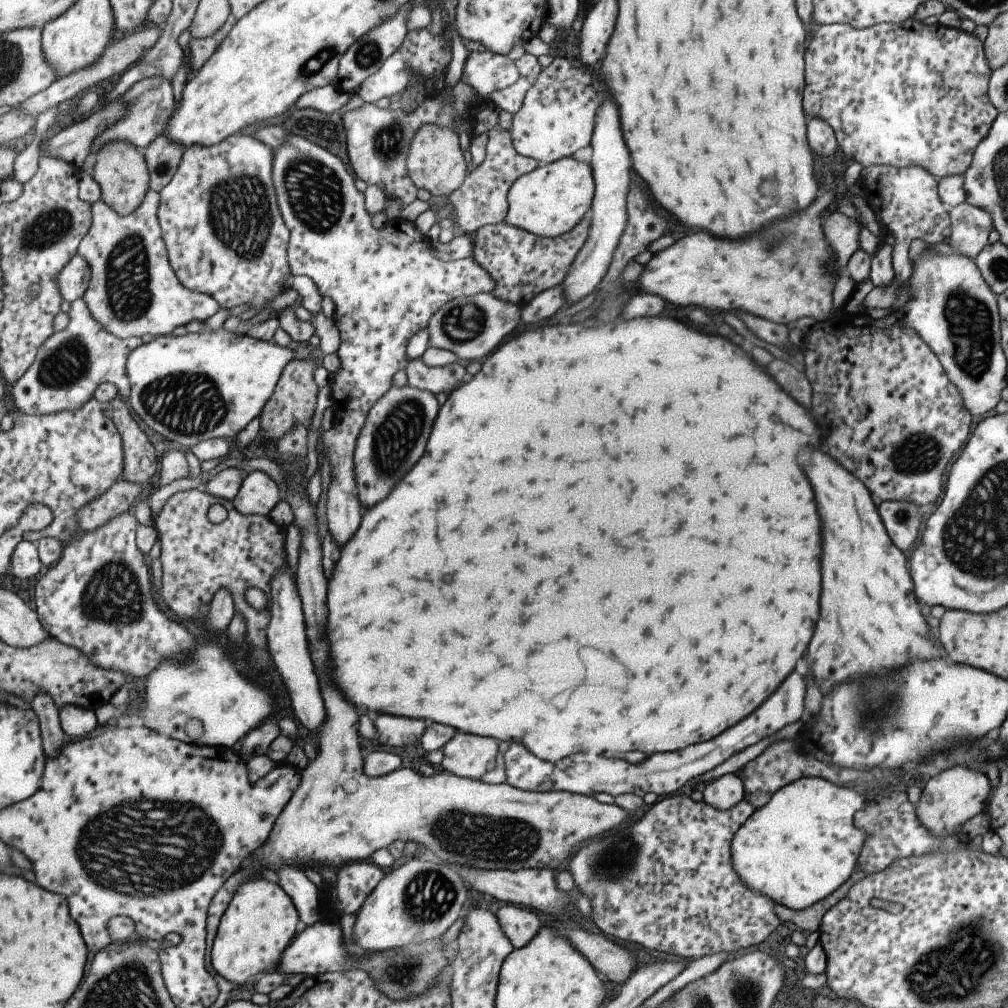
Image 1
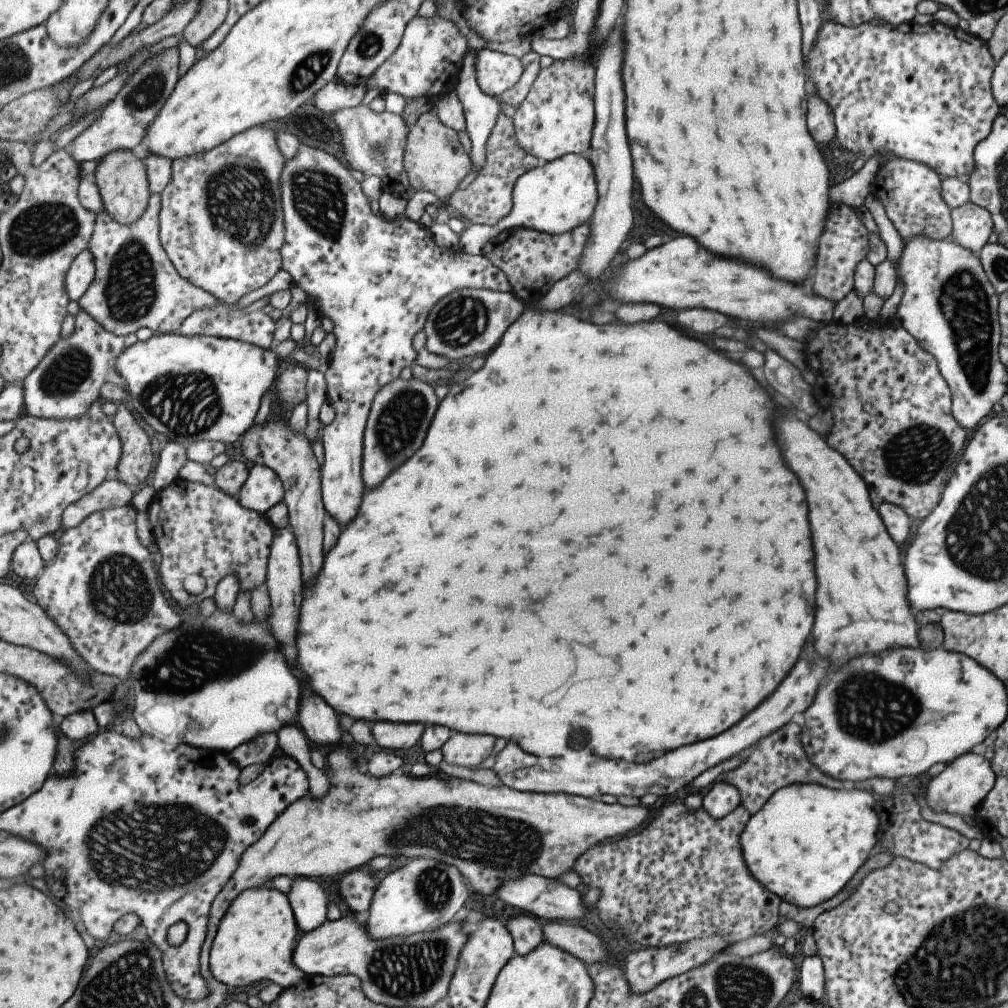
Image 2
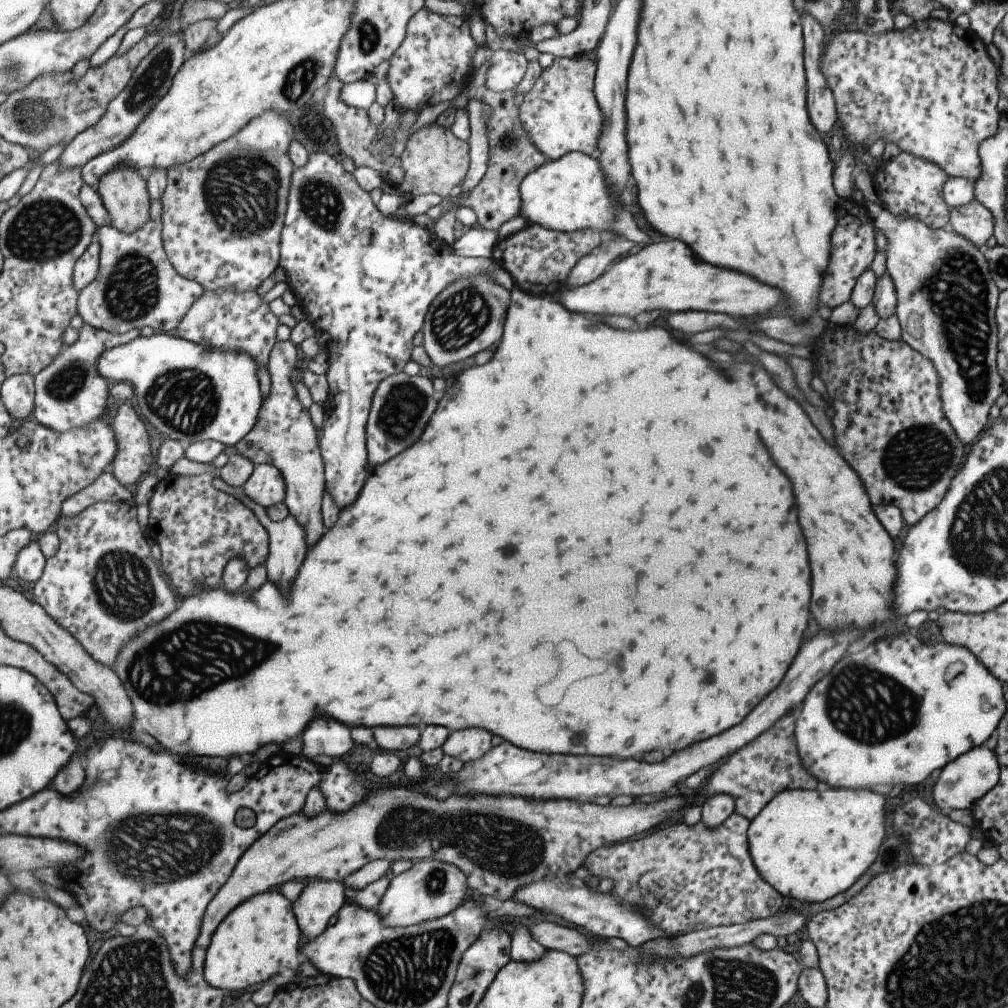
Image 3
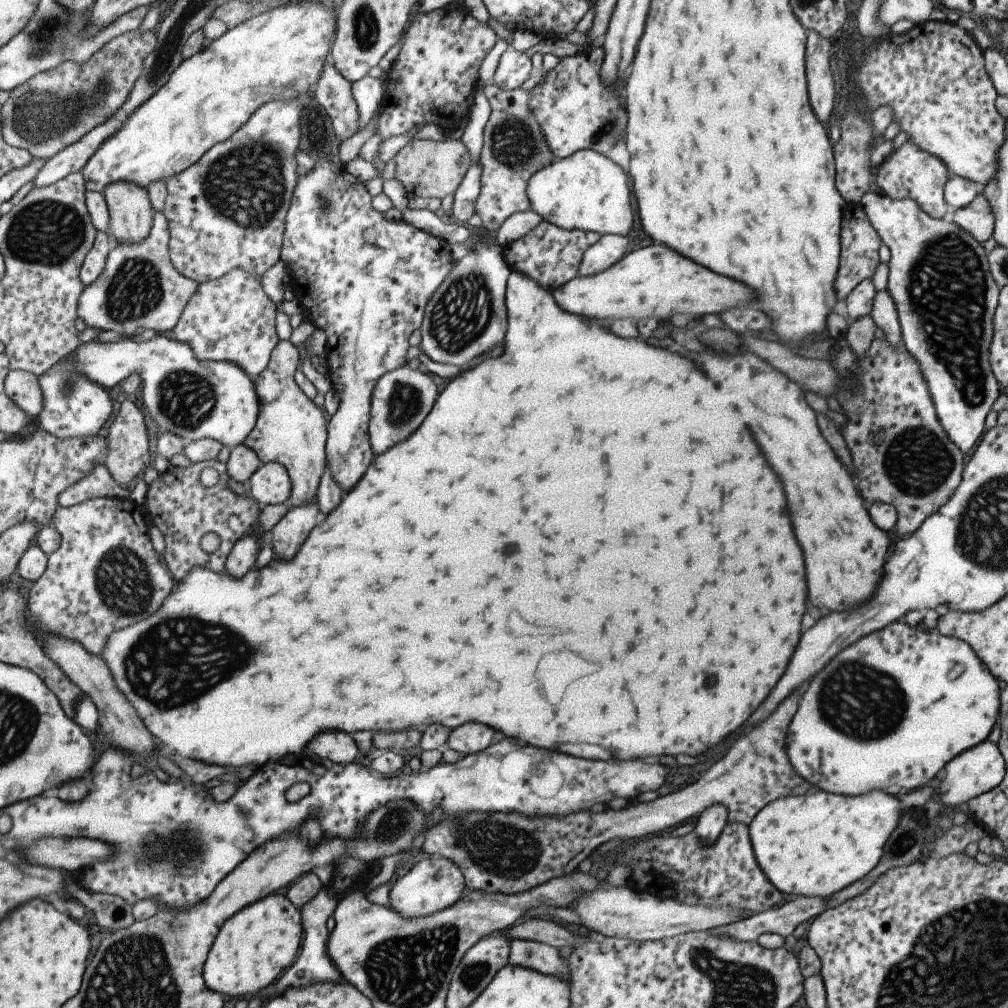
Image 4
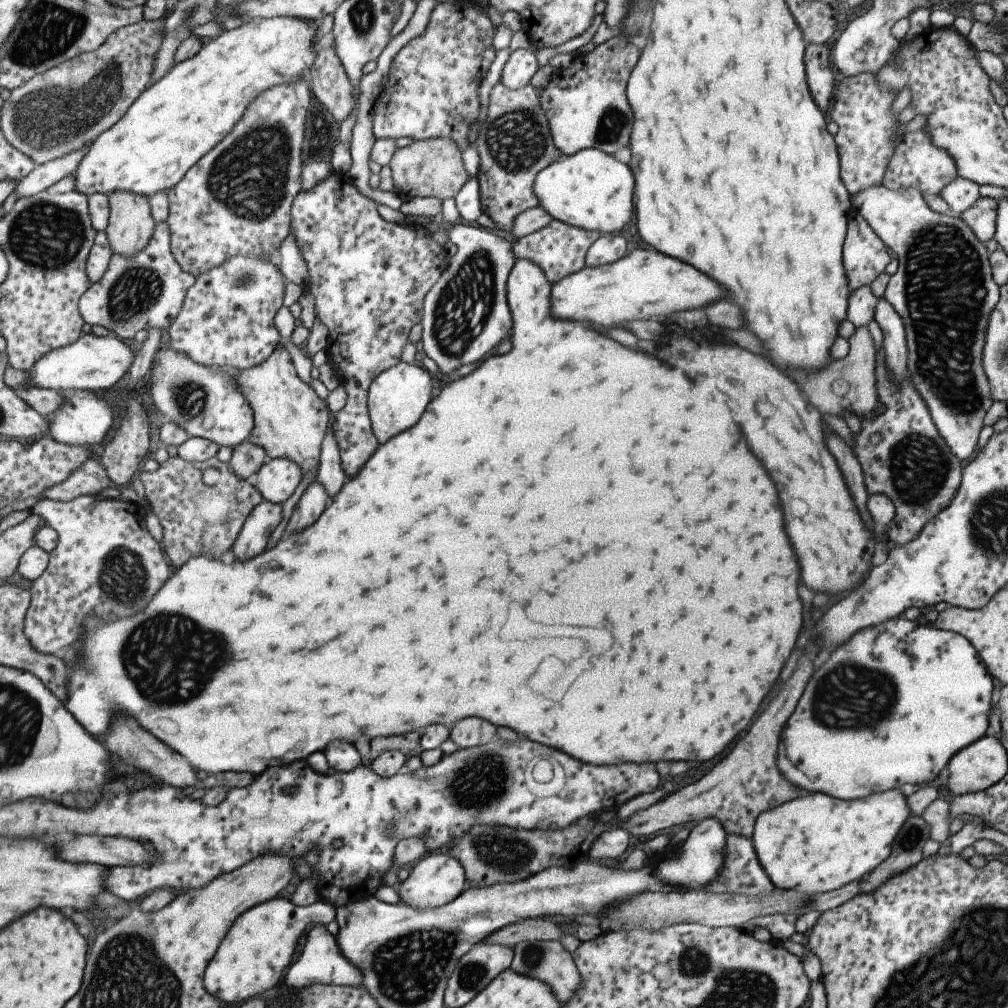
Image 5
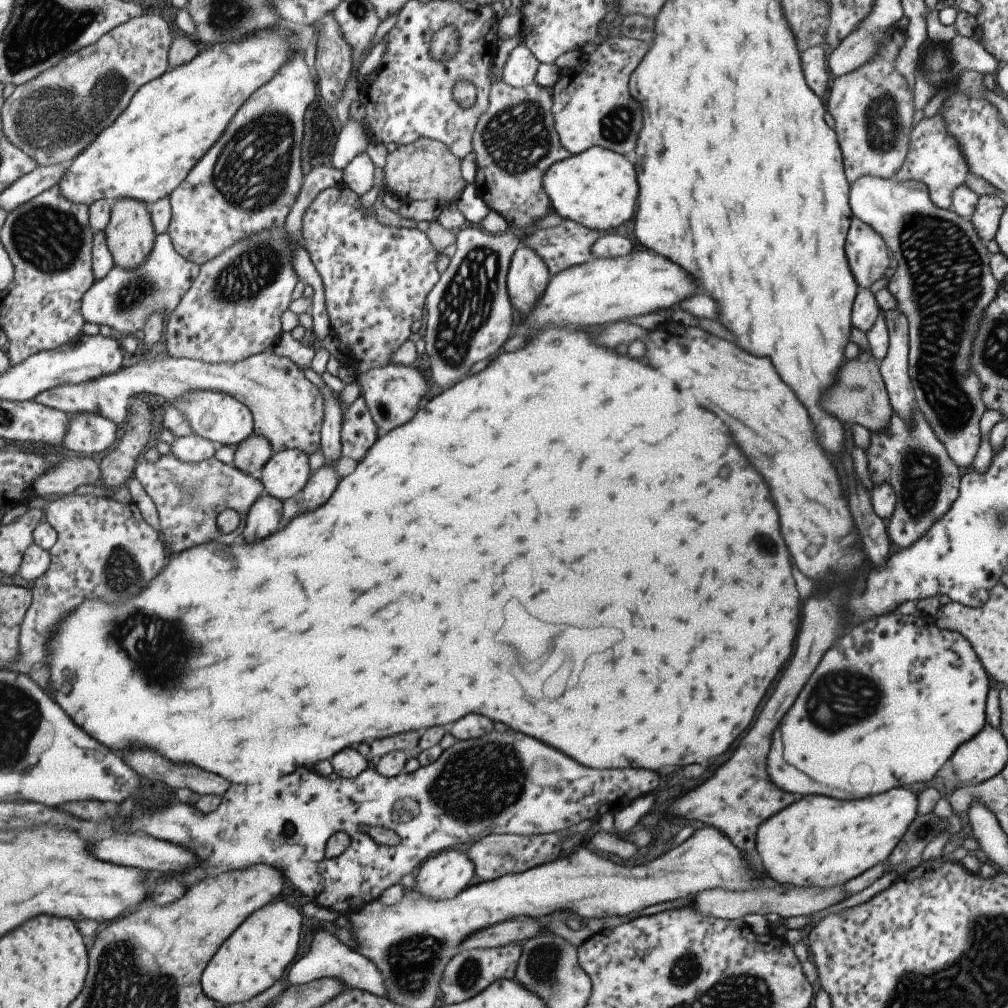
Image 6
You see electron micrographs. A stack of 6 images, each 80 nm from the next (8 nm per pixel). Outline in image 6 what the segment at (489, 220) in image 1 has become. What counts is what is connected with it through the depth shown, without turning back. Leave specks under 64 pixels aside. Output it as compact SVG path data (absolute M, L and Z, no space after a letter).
M501 80L491 83L487 108L479 114L472 133L472 153L475 154L475 180L473 184L481 201L485 202L491 211L505 218L507 227L521 233L521 228L533 226L545 214L549 214L549 198L543 192L543 174L555 162L569 158L561 144L553 123L551 114L551 92L537 84L529 84L523 88L513 88Z

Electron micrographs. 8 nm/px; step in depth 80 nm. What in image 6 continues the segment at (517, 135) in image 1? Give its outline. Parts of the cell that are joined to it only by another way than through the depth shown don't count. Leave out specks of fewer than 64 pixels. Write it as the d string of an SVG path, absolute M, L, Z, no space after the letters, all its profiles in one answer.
M615 32L587 54L582 63L573 68L559 69L559 78L550 89L551 114L559 144L569 154L579 154L593 146L621 155L633 150L641 126L641 110L629 96L625 84L647 48L649 46L645 42L625 38Z

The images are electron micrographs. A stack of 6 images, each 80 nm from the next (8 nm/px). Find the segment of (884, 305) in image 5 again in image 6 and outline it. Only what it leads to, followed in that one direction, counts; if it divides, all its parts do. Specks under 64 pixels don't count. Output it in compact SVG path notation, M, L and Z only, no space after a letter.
M895 309L883 311L883 318L888 346L886 354L878 360L878 371L892 412L908 422L916 404L907 372L908 324L903 314Z

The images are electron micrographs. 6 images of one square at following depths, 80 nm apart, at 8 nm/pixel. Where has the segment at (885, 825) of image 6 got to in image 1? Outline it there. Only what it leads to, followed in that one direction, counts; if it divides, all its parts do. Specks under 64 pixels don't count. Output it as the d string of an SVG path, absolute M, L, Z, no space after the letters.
M812 776L782 786L734 832L730 861L739 882L793 910L823 900L856 870L866 835L854 825L854 814L868 797Z

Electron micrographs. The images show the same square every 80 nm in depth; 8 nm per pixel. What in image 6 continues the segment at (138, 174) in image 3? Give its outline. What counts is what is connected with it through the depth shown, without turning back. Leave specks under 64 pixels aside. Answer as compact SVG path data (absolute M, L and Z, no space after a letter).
M123 198L115 202L111 224L105 231L108 246L113 254L115 266L121 266L125 270L135 270L151 258L158 234L155 231L148 204L141 200L131 200L131 198Z

